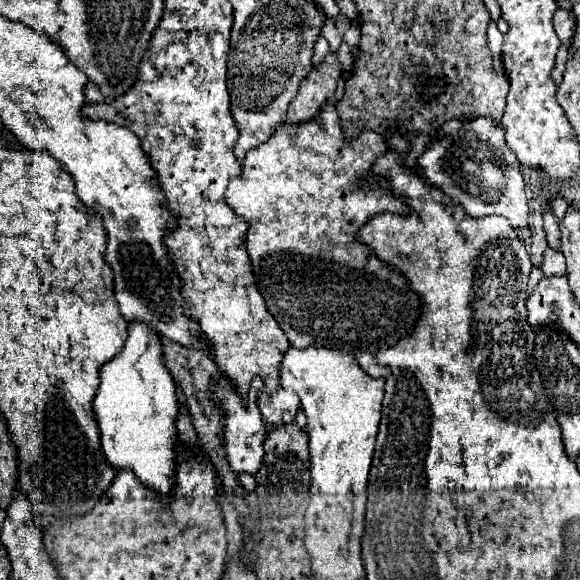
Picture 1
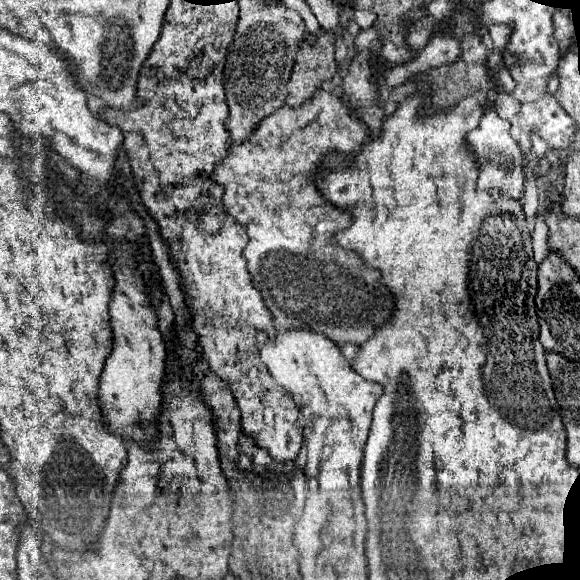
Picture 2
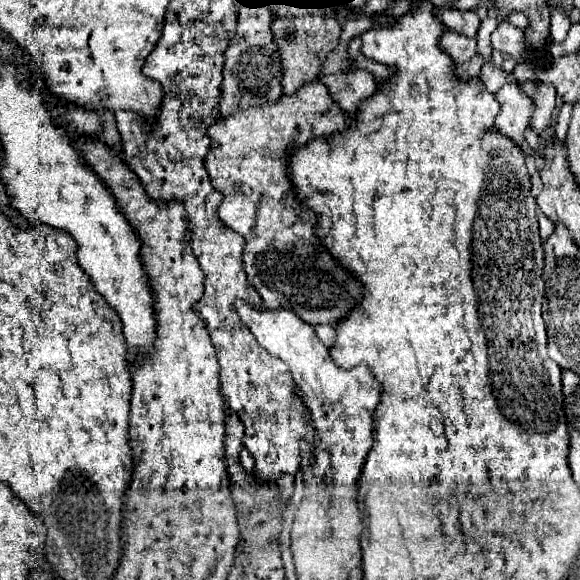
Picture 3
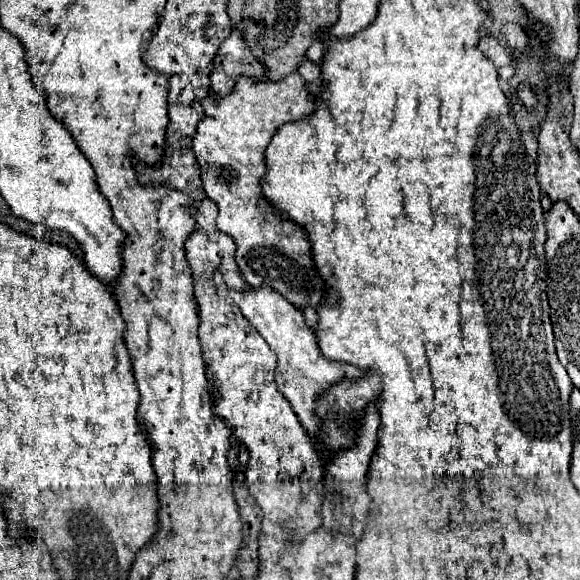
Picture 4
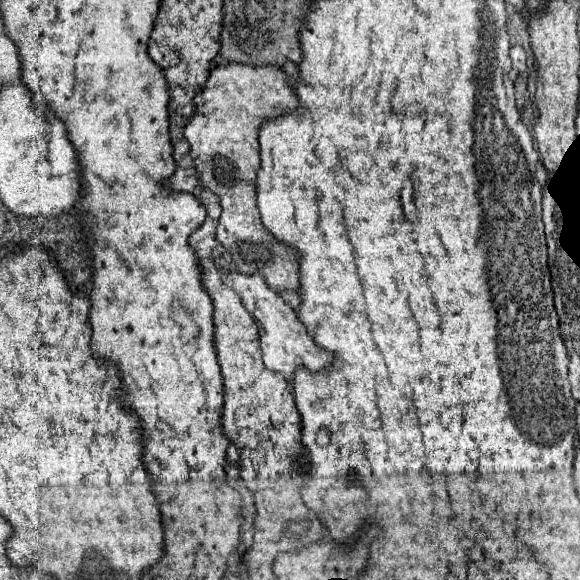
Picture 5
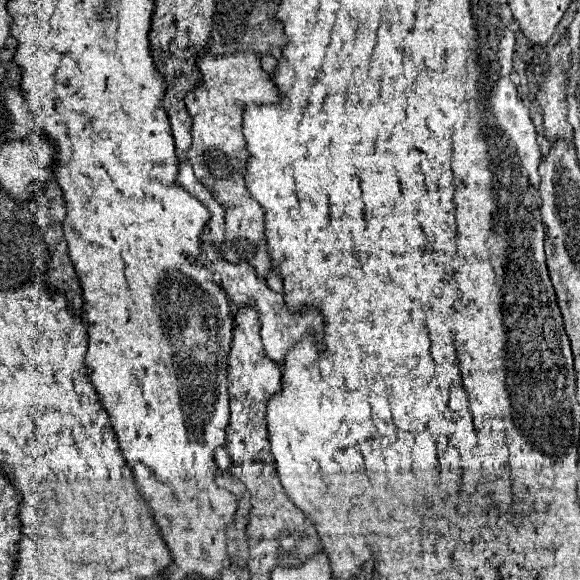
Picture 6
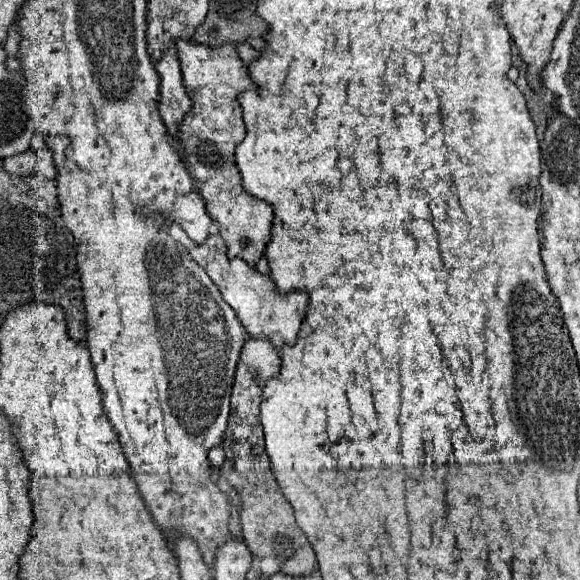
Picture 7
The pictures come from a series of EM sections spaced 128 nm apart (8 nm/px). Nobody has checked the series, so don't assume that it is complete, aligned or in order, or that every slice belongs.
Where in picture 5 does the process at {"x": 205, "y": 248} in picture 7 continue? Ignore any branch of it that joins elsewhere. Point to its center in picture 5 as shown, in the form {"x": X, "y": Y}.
{"x": 285, "y": 341}

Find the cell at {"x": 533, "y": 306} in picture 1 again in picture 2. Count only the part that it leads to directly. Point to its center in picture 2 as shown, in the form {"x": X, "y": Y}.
{"x": 571, "y": 324}

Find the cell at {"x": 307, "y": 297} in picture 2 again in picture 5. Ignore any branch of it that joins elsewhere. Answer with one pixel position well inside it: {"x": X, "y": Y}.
{"x": 223, "y": 135}

